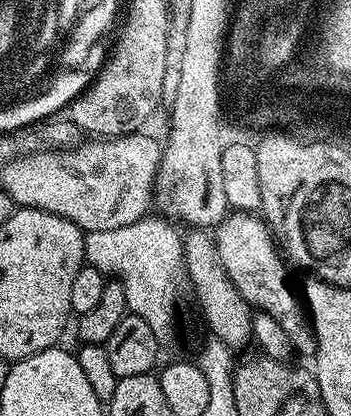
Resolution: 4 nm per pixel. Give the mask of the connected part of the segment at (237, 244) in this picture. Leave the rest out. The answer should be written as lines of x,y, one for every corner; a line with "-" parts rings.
235,211
219,222
213,236
220,253
220,263
248,306
255,311
269,313
269,317
276,319
298,354
300,351
307,357
314,356
315,333
311,330
309,316
296,288
294,291
287,280
288,264
266,222
258,214

